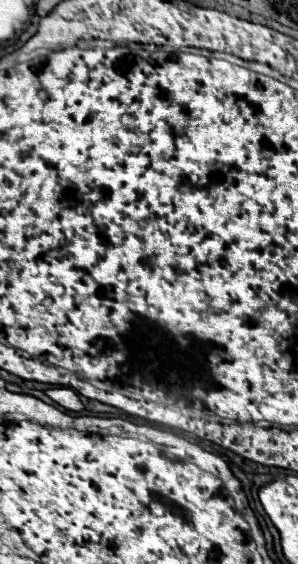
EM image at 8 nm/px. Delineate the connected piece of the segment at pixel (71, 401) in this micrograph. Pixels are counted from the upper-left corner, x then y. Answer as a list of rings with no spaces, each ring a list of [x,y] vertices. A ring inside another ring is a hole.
[[[48,388],[46,396],[50,400],[54,400],[56,404],[60,404],[64,410],[70,410],[70,412],[82,412],[84,410],[78,394],[70,388]]]

